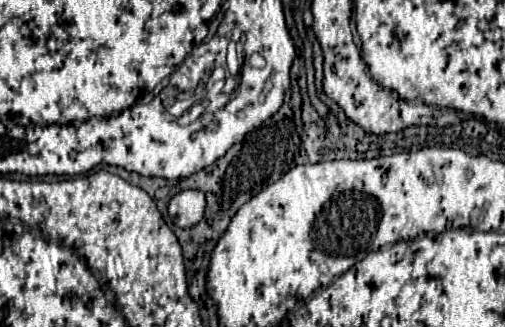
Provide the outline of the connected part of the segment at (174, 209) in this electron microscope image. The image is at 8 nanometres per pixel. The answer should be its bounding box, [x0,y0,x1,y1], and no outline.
[168,189,206,229]

